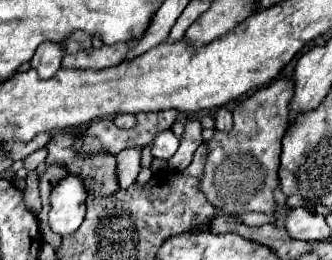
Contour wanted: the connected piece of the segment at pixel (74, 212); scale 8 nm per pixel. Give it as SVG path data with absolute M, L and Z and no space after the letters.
M66 175L50 193L50 227L58 235L74 233L84 221L86 213L86 187L82 177Z

